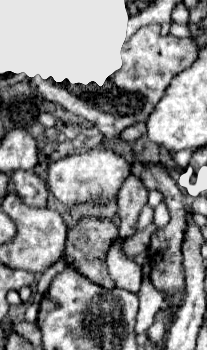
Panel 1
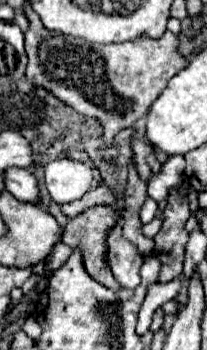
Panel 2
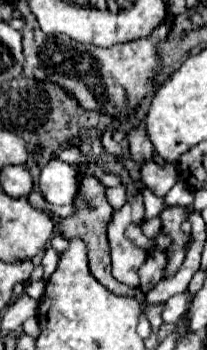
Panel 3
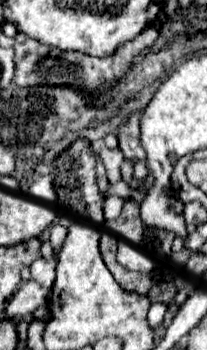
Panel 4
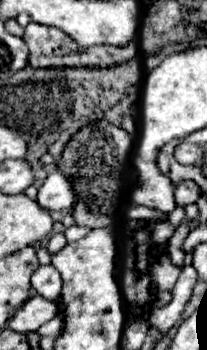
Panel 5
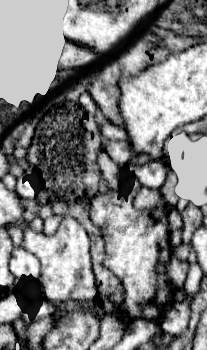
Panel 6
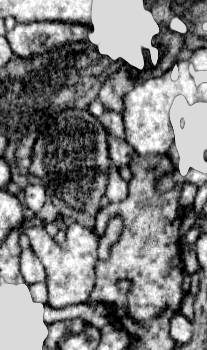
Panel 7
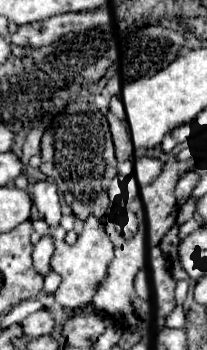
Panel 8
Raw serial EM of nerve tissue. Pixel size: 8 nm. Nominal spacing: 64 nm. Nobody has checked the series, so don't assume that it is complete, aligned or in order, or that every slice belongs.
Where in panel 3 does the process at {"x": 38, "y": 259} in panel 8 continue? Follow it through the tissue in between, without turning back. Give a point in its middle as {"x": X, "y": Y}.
{"x": 36, "y": 289}

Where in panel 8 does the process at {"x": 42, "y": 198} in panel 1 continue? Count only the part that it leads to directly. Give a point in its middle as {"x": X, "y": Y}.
{"x": 1, "y": 170}

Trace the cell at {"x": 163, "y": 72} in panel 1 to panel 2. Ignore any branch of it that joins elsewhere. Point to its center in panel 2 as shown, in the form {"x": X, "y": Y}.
{"x": 118, "y": 83}

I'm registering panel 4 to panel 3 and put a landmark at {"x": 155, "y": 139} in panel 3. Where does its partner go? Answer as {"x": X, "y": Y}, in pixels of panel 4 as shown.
{"x": 150, "y": 149}

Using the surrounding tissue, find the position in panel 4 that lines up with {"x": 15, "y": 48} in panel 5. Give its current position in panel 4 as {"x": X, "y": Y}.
{"x": 0, "y": 62}

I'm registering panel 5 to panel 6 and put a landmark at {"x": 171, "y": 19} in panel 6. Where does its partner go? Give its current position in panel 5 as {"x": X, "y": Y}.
{"x": 165, "y": 24}

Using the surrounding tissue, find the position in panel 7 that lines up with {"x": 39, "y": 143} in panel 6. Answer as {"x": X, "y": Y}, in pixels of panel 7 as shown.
{"x": 49, "y": 152}

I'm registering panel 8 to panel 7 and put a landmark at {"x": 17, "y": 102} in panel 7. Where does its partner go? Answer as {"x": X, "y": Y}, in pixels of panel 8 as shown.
{"x": 27, "y": 100}

